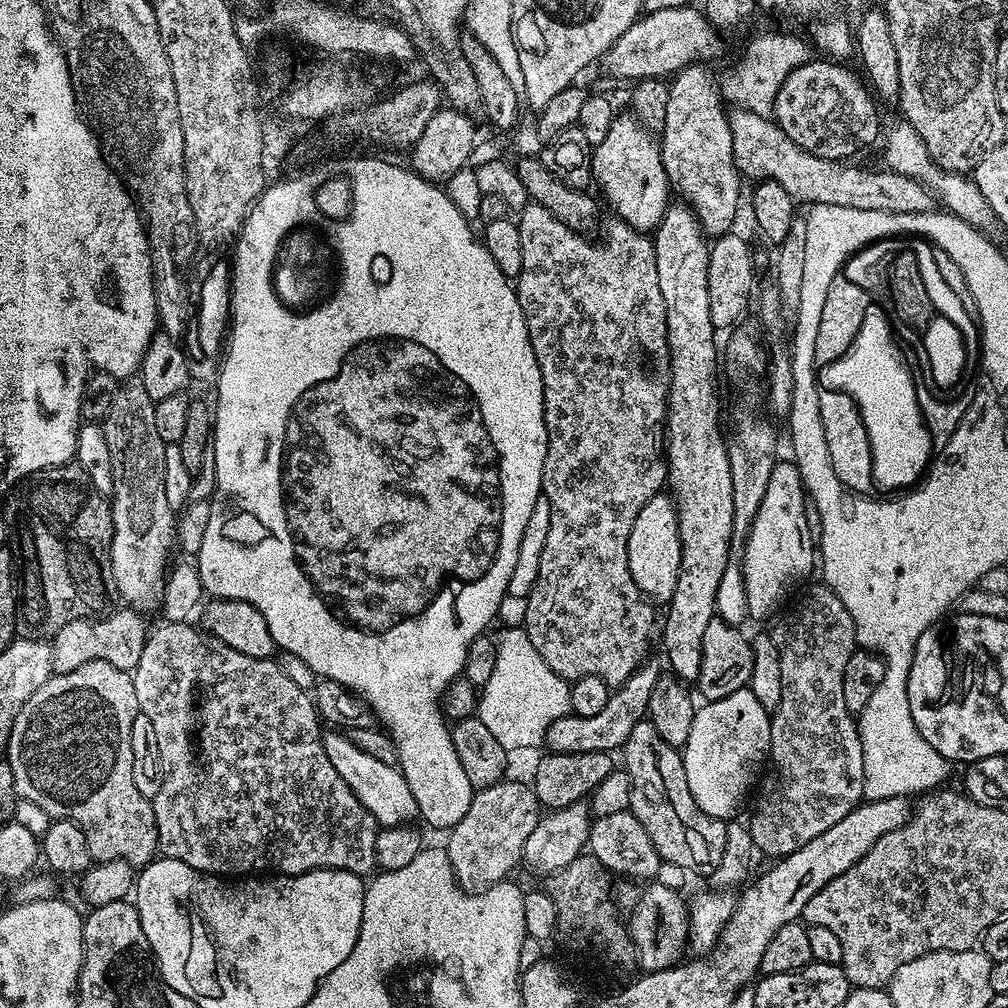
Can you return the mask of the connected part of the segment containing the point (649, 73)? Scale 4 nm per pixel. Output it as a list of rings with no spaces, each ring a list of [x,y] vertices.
[[[687,6],[674,10],[654,10],[644,12],[636,21],[610,46],[602,58],[602,65],[616,80],[655,80],[668,78],[681,72],[687,64],[712,62],[715,56],[724,52],[720,41],[721,33],[709,22],[699,7]]]

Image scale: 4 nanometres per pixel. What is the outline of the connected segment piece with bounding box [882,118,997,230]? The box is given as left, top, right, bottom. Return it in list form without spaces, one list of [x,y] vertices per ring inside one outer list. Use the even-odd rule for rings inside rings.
[[[897,119],[897,124],[887,125],[886,131],[882,136],[882,144],[884,140],[884,160],[891,171],[905,176],[906,178],[914,178],[919,184],[924,185],[937,201],[940,200],[945,209],[952,215],[962,218],[967,224],[973,224],[975,228],[987,229],[987,224],[995,225],[997,223],[996,215],[992,213],[992,208],[988,204],[988,199],[982,194],[982,190],[978,190],[975,179],[969,178],[967,175],[958,172],[947,172],[944,168],[938,167],[934,162],[934,158],[930,158],[930,154],[926,150],[926,146],[922,142],[922,138],[914,130],[914,126],[910,126],[907,120]]]

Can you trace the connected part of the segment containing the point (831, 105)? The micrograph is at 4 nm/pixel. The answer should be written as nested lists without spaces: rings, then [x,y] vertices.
[[[812,58],[794,69],[778,90],[774,111],[776,125],[790,142],[810,154],[818,154],[818,158],[847,161],[867,144],[875,140],[877,143],[882,132],[876,114],[877,101],[869,85],[844,67],[848,66],[828,58]]]

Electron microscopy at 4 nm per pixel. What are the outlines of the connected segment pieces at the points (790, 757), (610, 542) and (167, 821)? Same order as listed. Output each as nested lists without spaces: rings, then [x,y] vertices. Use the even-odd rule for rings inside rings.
[[[823,582],[817,584],[817,588],[810,589],[784,617],[781,615],[775,621],[775,623],[777,622],[776,629],[771,629],[770,632],[772,641],[778,646],[778,658],[782,666],[782,702],[778,702],[776,711],[770,716],[772,729],[768,732],[768,740],[772,743],[772,760],[770,756],[772,777],[768,780],[768,789],[756,800],[756,809],[752,812],[752,821],[747,821],[746,832],[751,843],[752,840],[756,843],[757,850],[765,852],[766,855],[772,856],[771,858],[789,856],[794,850],[806,846],[806,842],[810,842],[810,838],[818,838],[818,834],[826,834],[826,830],[830,830],[830,826],[834,826],[834,822],[842,822],[842,818],[846,818],[846,814],[850,814],[850,810],[854,810],[857,804],[864,800],[862,738],[857,717],[848,709],[846,698],[842,695],[842,678],[846,678],[846,662],[850,662],[850,658],[858,651],[856,627],[854,626],[854,618],[850,618],[850,610],[846,610],[846,606],[842,606],[838,594],[834,594],[834,590],[830,590]]]
[[[529,202],[523,209],[518,212],[516,220],[518,226],[518,239],[522,242],[522,270],[520,275],[515,277],[514,287],[516,297],[524,311],[526,318],[526,330],[530,338],[530,346],[534,350],[534,358],[538,358],[538,370],[542,374],[542,386],[544,387],[544,425],[548,431],[548,449],[546,450],[546,458],[544,459],[544,473],[542,474],[542,482],[540,487],[542,494],[550,502],[550,531],[546,533],[546,546],[542,549],[542,566],[538,570],[538,578],[534,582],[532,592],[529,594],[528,605],[526,606],[526,618],[522,625],[524,633],[530,638],[530,642],[534,642],[534,650],[538,650],[538,654],[542,654],[542,658],[546,658],[546,666],[550,666],[550,670],[554,670],[562,679],[566,681],[577,680],[583,676],[597,676],[602,678],[602,682],[606,682],[609,689],[615,690],[624,684],[634,670],[644,663],[648,652],[648,639],[652,636],[652,608],[653,605],[641,594],[638,586],[634,582],[634,578],[630,578],[630,562],[626,558],[626,546],[630,542],[630,529],[634,526],[634,518],[638,518],[638,510],[642,510],[642,506],[646,506],[646,502],[650,502],[650,498],[661,495],[662,489],[665,487],[668,479],[668,466],[666,463],[666,421],[668,419],[668,391],[670,390],[670,378],[672,377],[672,359],[670,358],[670,350],[668,349],[668,331],[666,330],[666,306],[662,306],[662,289],[658,286],[658,266],[656,265],[656,246],[651,235],[634,230],[629,224],[623,222],[612,222],[612,225],[604,232],[604,241],[601,244],[595,244],[594,241],[588,240],[587,235],[575,232],[563,225],[551,213],[550,210],[544,209],[538,203]]]
[[[161,623],[161,628],[154,627],[147,633],[145,648],[142,650],[140,659],[135,671],[132,672],[132,681],[134,682],[134,694],[138,694],[138,706],[140,707],[140,715],[150,718],[150,726],[154,726],[154,735],[158,737],[158,754],[162,754],[162,770],[164,771],[164,781],[162,782],[162,790],[158,790],[158,794],[152,799],[152,809],[154,810],[154,818],[156,819],[156,842],[158,852],[161,857],[169,860],[177,860],[178,862],[186,862],[190,867],[195,868],[197,872],[205,874],[224,874],[220,872],[244,872],[247,868],[257,868],[257,873],[264,874],[269,868],[272,874],[287,874],[289,876],[301,876],[304,872],[312,872],[315,868],[341,868],[347,872],[352,872],[355,876],[364,878],[376,868],[376,855],[374,854],[374,844],[376,842],[376,834],[378,825],[376,819],[368,813],[366,806],[362,806],[362,802],[358,802],[358,798],[354,794],[354,790],[350,790],[350,786],[346,786],[346,782],[342,782],[342,777],[338,774],[338,770],[334,770],[334,765],[330,763],[330,758],[326,758],[326,750],[324,749],[324,738],[322,735],[322,721],[316,711],[313,697],[307,691],[298,686],[294,686],[294,682],[290,682],[290,678],[286,678],[286,674],[280,669],[279,663],[275,659],[259,660],[258,658],[250,658],[246,654],[238,654],[238,650],[230,650],[230,646],[226,646],[226,642],[222,642],[218,638],[214,638],[208,632],[201,630],[199,627],[191,628],[191,623],[182,624]]]

